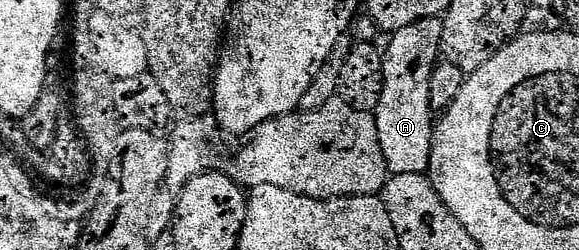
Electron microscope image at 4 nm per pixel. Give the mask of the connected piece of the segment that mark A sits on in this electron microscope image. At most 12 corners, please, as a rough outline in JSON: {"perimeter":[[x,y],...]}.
{"perimeter":[[440,17],[392,31],[375,111],[390,175],[429,173]]}

